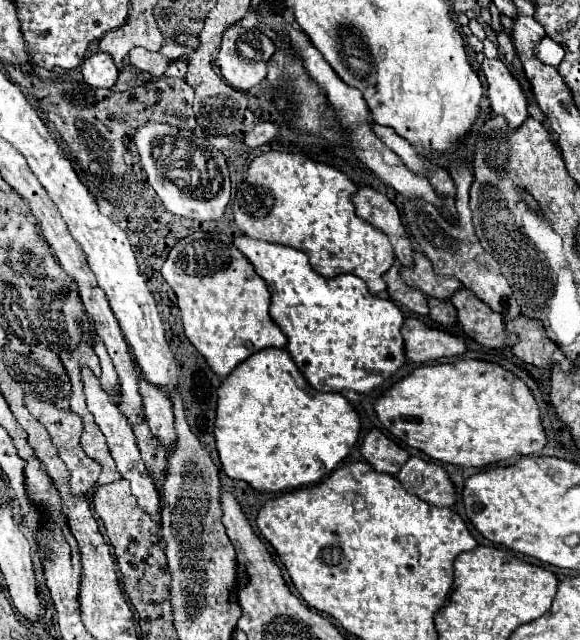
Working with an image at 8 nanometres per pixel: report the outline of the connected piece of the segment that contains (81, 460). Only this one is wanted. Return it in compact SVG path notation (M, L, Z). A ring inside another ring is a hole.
M25 398L25 406L29 408L29 412L47 428L47 432L51 434L53 444L59 450L61 460L67 464L69 472L71 472L71 490L75 494L89 494L89 490L95 488L95 482L101 474L101 464L93 458L89 458L83 448L79 446L79 438L83 432L83 420L79 414L75 414L71 408L53 408L53 404L41 404L41 400L35 398Z

